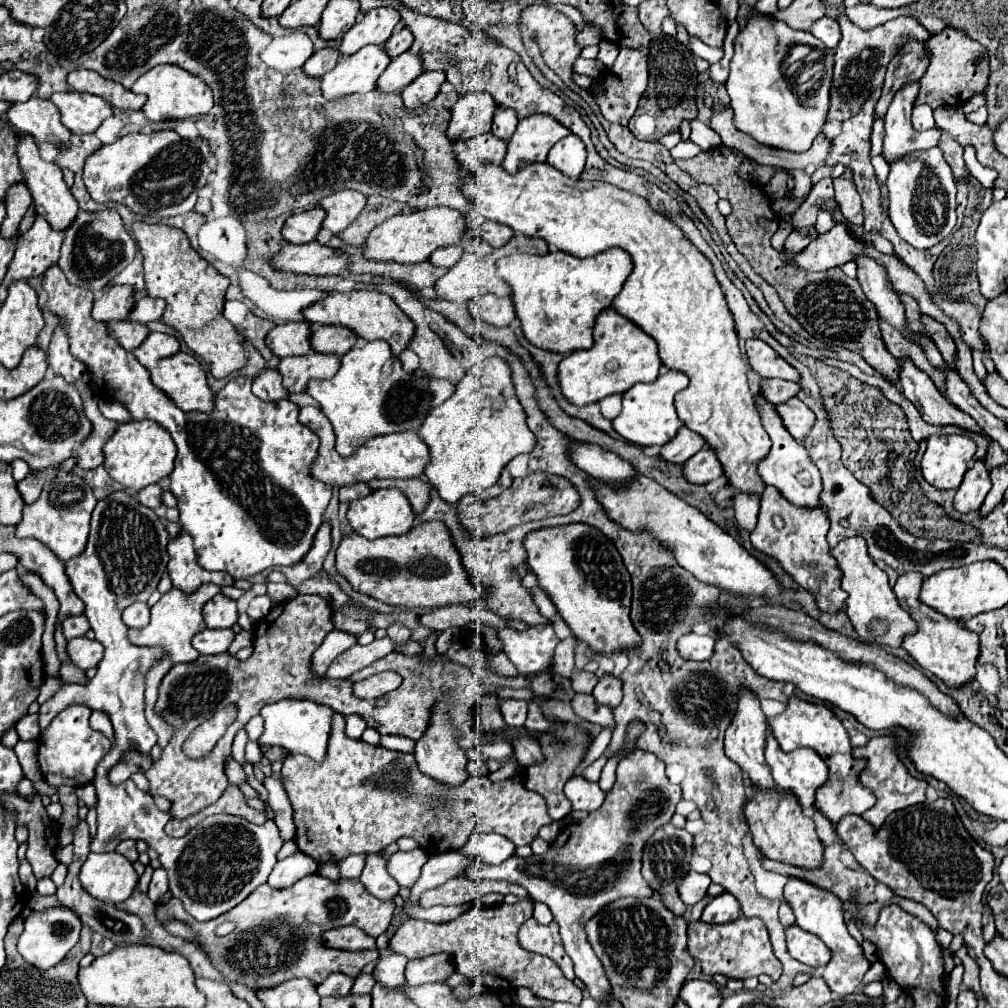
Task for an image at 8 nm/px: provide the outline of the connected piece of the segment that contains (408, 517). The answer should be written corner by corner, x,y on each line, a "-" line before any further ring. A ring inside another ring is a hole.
395,488
373,490
369,496
349,504
347,518
353,530
369,540
381,536
401,536
415,526
415,512
403,492

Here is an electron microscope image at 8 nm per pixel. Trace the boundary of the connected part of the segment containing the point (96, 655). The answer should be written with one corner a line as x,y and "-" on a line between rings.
71,638
67,642
67,652
69,658
75,666
89,670
93,666
99,664
99,660
103,658
103,646
97,640
89,640
89,638

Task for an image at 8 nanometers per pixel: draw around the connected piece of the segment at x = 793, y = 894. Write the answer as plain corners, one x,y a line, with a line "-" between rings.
789,878
785,884
785,900
791,904
795,916
797,916
797,924
819,936
831,950
831,960
825,966
823,978
827,982
827,986
837,994
837,996
847,996
851,992
855,992
863,980
863,976
867,974
867,970
871,968
869,960
863,954
861,944
847,932
845,926
845,910
843,910
843,902
839,898
835,898
835,894
831,894
829,890
819,890
819,886
811,886
811,882
801,882
801,878

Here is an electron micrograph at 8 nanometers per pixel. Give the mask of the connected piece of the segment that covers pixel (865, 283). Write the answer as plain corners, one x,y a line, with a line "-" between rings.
867,256
855,258
859,270
857,280
865,292
865,296
875,304
879,318
891,322
891,326
903,326
907,318
903,318
903,304
899,302
899,294
891,288
887,280
885,268

